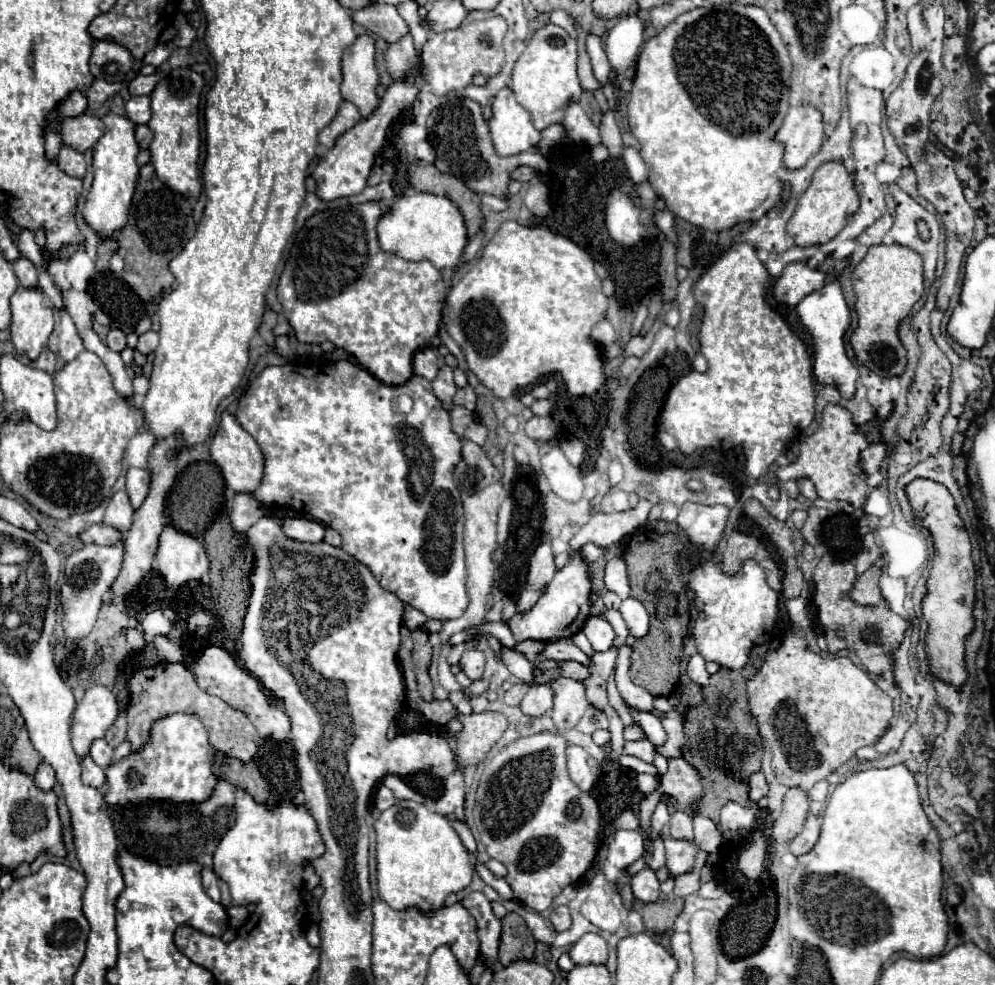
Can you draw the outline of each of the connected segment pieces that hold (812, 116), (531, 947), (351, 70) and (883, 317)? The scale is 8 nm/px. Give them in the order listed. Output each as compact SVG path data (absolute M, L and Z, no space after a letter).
M789 108L783 126L779 128L777 142L785 146L783 164L789 170L799 170L807 160L819 152L823 142L823 118L817 108Z
M507 914L501 920L501 944L499 944L499 962L509 966L515 960L531 960L535 956L535 938L525 926L519 914Z
M361 34L343 50L343 84L341 94L369 118L379 106L379 74L375 68L375 38Z
M879 244L869 248L867 256L853 270L855 290L855 312L857 328L853 330L849 344L855 352L857 362L867 366L879 376L899 376L905 370L905 348L899 342L897 326L913 304L923 294L923 260L921 256L901 244Z

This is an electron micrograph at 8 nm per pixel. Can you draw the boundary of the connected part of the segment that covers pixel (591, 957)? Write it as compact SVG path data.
M585 934L571 948L571 960L575 964L605 964L607 962L607 942L599 934Z

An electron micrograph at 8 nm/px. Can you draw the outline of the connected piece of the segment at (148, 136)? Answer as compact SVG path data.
M143 124L143 126L137 126L135 128L135 140L137 140L137 144L139 144L139 148L149 148L149 144L151 144L151 140L153 140L153 132Z

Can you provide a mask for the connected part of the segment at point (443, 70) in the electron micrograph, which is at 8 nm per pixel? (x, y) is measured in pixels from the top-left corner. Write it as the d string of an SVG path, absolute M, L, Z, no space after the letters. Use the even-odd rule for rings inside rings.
M491 16L487 20L473 20L473 22L463 22L455 30L447 30L441 34L433 34L427 44L423 46L423 62L425 62L425 80L429 90L435 96L445 96L453 90L463 90L471 84L475 74L483 74L485 78L497 76L503 68L503 36L507 32L507 22L501 16Z

